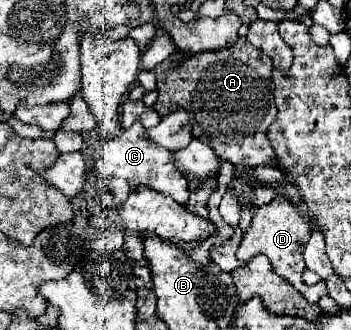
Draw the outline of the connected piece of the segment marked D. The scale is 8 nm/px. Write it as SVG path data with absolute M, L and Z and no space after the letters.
M276 194L272 198L270 204L266 206L260 206L256 212L254 212L254 218L252 218L252 224L250 228L244 232L244 238L240 242L240 248L236 252L238 260L240 262L250 262L252 256L256 254L266 254L274 266L274 272L280 274L282 278L286 278L288 282L292 282L292 286L296 286L296 290L300 290L300 294L308 300L308 302L318 302L320 296L328 294L326 286L306 286L302 282L302 272L304 272L304 260L302 260L302 250L308 242L312 234L312 226L310 222L292 206L292 202L282 196L282 194Z

